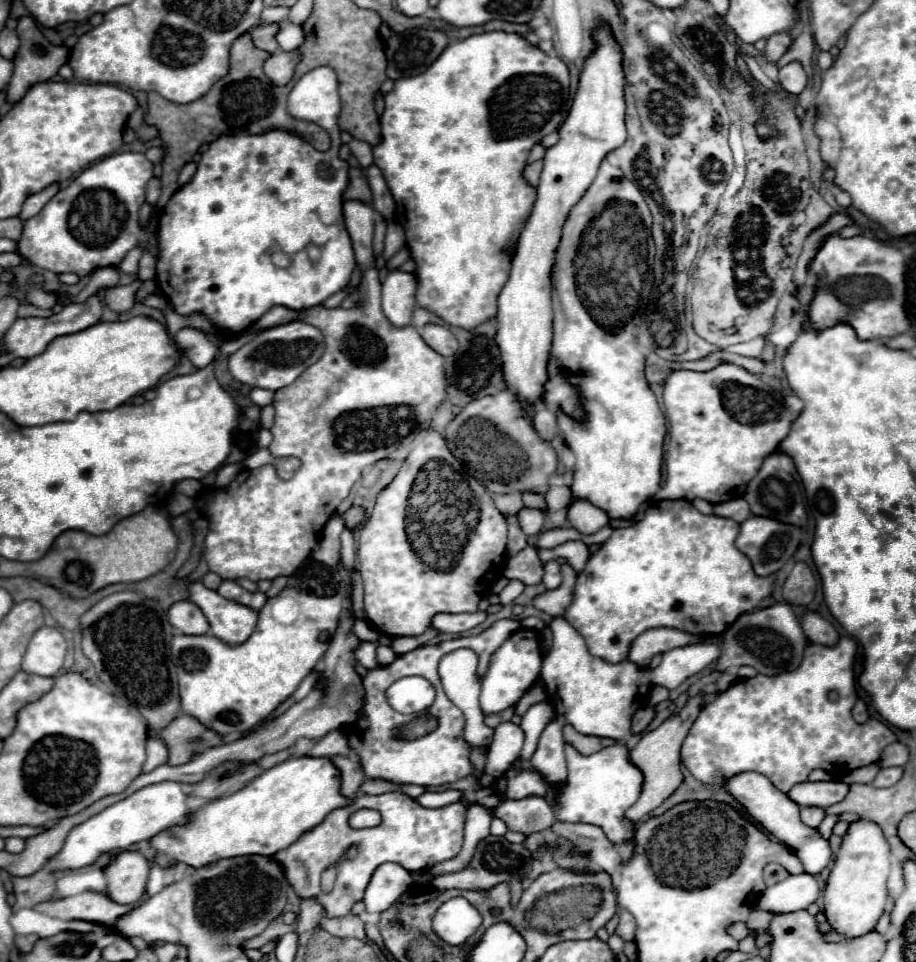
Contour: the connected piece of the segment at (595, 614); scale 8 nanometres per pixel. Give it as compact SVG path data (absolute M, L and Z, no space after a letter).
M685 499L653 503L641 521L615 529L589 557L585 569L577 575L573 601L563 617L583 635L589 653L607 663L625 661L633 641L651 627L683 629L689 625L687 629L691 629L695 623L695 629L689 633L721 635L741 613L753 611L769 597L773 589L773 577L757 577L749 559L733 545L737 533L739 523L717 515L703 515Z

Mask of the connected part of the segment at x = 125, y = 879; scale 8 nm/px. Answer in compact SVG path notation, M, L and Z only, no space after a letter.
M123 851L105 869L107 895L115 903L137 903L147 885L149 861L137 851Z

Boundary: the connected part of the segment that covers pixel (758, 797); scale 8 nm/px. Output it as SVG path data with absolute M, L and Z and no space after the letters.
M741 773L737 777L731 777L725 783L725 789L749 811L749 815L759 821L775 839L779 839L781 843L785 843L789 849L793 849L793 853L797 855L797 859L801 861L801 865L805 867L805 871L809 875L817 875L821 873L829 861L831 861L831 847L829 841L813 827L807 827L801 817L799 817L799 805L795 801L791 801L783 791L779 791L765 775L759 773Z

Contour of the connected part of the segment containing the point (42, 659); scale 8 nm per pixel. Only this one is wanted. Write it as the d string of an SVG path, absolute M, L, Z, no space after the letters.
M41 627L27 645L25 667L21 663L21 669L25 669L25 673L33 673L41 677L55 677L63 667L65 651L67 645L59 629Z

